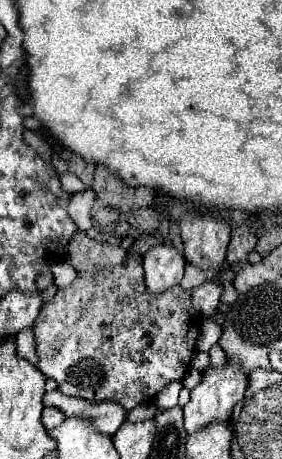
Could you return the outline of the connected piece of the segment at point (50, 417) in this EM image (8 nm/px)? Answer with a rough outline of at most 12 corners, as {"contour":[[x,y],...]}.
{"contour":[[57,407],[43,409],[45,429],[57,427],[63,419],[63,411]]}

